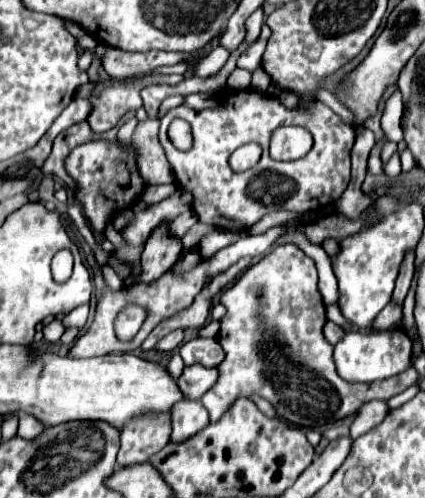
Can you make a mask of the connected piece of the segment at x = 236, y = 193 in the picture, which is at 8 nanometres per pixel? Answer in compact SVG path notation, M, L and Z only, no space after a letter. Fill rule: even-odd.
M229 90L229 92L221 92L217 96L219 104L211 106L211 108L203 108L203 110L193 110L189 106L177 106L171 108L163 118L161 118L161 128L159 128L159 142L165 148L167 160L173 168L175 180L179 184L181 190L191 192L193 196L193 212L197 216L197 222L207 224L207 226L215 226L219 230L247 230L251 228L261 216L275 212L275 210L293 210L299 214L305 212L313 212L313 210L321 210L325 206L329 206L331 202L335 202L341 192L347 188L349 184L349 172L351 172L351 160L349 160L349 152L353 148L355 142L355 130L345 124L329 106L321 104L321 102L301 102L297 104L297 108L289 110L281 104L281 100L277 96L271 94L261 94L255 90ZM171 118L183 118L191 124L191 132L193 132L193 150L191 152L179 152L167 138L167 126L171 124ZM279 126L303 126L313 134L313 148L309 150L307 156L303 156L301 160L293 160L293 162L277 162L269 156L269 136L275 128ZM247 142L257 142L263 148L261 160L257 162L257 166L245 170L245 172L233 172L229 168L229 156L243 144ZM265 170L271 170L277 176L261 176Z

